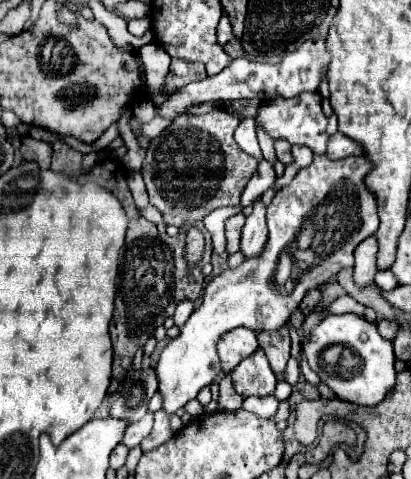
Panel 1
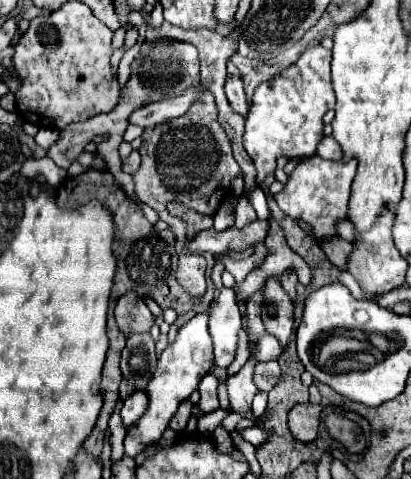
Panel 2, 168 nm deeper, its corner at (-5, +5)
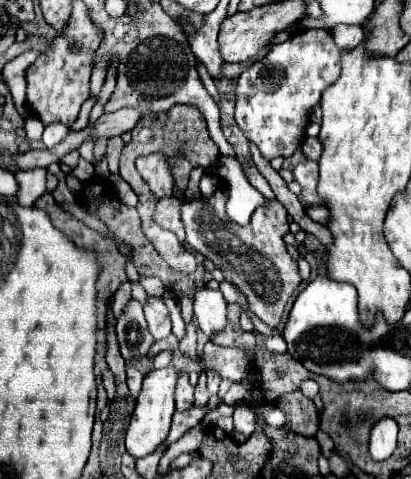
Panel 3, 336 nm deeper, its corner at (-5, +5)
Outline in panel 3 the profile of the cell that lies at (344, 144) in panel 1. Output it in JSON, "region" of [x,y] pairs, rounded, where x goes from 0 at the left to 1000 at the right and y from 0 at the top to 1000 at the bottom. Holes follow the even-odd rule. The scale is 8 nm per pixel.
{"region":[[[747,286],[747,290],[737,294],[732,311],[737,311],[737,319],[742,319],[752,332],[762,332],[762,336],[776,336],[776,328],[781,328],[781,319],[786,319],[786,303],[781,303],[781,290],[776,290],[776,286]]]}

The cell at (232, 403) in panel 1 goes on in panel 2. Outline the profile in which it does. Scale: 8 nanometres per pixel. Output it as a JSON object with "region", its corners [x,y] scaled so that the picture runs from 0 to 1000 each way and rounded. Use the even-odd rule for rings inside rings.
{"region":[[[586,687],[582,691],[582,708],[586,708],[586,724],[577,729],[577,737],[572,737],[572,754],[557,762],[557,770],[552,770],[552,779],[557,783],[567,783],[567,779],[577,779],[596,758],[601,758],[601,749],[606,749],[606,733],[601,733],[601,695]]]}

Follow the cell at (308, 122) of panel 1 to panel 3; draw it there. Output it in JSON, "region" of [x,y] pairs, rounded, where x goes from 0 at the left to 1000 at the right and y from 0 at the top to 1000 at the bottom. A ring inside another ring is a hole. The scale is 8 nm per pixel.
{"region":[[[747,61],[727,65],[693,90],[664,94],[650,119],[601,140],[577,165],[577,219],[572,219],[572,253],[586,265],[591,282],[625,303],[645,332],[669,328],[708,328],[742,290],[742,273],[752,261],[757,228],[781,211],[781,194],[800,182],[805,169],[825,165],[830,157],[830,111],[810,86],[810,73],[796,61]]]}

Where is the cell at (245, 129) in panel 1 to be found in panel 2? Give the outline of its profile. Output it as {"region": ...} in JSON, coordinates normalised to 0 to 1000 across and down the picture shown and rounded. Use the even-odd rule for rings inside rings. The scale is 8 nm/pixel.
{"region":[[[552,152],[552,169],[547,169],[547,198],[552,198],[552,211],[557,219],[586,236],[591,244],[601,240],[606,223],[601,223],[601,211],[596,211],[596,194],[591,194],[591,169],[577,152]]]}

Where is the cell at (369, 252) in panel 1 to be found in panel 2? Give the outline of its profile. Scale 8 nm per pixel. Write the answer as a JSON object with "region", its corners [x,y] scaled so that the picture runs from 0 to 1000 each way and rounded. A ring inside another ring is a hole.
{"region":[[[825,457],[825,466],[820,466],[820,486],[825,486],[835,499],[859,503],[859,495],[864,495],[864,474],[859,474],[859,466],[849,466],[844,457]]]}

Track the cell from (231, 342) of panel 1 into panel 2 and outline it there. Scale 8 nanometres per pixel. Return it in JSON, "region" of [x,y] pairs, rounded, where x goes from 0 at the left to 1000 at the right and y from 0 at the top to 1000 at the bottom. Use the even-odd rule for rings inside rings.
{"region":[[[535,603],[533,616],[513,624],[509,633],[509,699],[518,708],[518,729],[523,729],[523,762],[528,766],[557,766],[567,745],[572,745],[572,729],[577,729],[577,691],[586,687],[586,649],[577,641],[572,628],[572,612],[567,603]]]}

